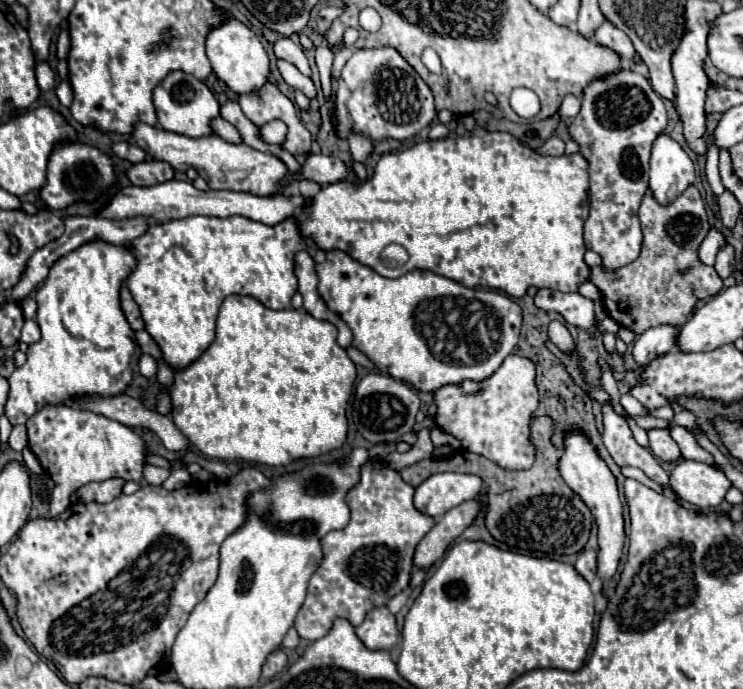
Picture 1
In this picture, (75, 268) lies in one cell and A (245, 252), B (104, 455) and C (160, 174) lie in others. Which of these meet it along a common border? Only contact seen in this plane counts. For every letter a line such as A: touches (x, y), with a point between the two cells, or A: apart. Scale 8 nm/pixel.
A: touches (135, 265)
B: touches (43, 406)
C: apart

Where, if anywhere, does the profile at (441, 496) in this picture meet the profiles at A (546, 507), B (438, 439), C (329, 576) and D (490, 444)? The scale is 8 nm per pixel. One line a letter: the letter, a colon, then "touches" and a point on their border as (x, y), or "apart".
A: touches (455, 472)
B: apart
C: touches (420, 510)
D: apart

